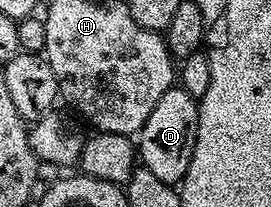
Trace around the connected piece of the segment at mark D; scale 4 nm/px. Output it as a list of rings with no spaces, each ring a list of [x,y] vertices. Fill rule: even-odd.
[[[173,87],[154,103],[154,111],[150,111],[150,119],[140,128],[138,134],[138,161],[143,168],[162,179],[162,183],[173,187],[179,186],[186,171],[190,167],[190,155],[194,151],[194,143],[198,135],[198,119],[200,107],[197,98],[191,97],[184,89]]]

